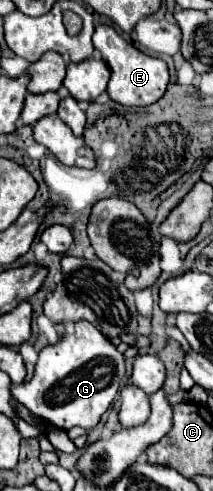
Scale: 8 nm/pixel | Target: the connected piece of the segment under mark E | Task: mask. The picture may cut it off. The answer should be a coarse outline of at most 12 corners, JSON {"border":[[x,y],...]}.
{"border":[[112,26],[92,42],[112,72],[106,92],[134,108],[164,96],[168,66]]}

